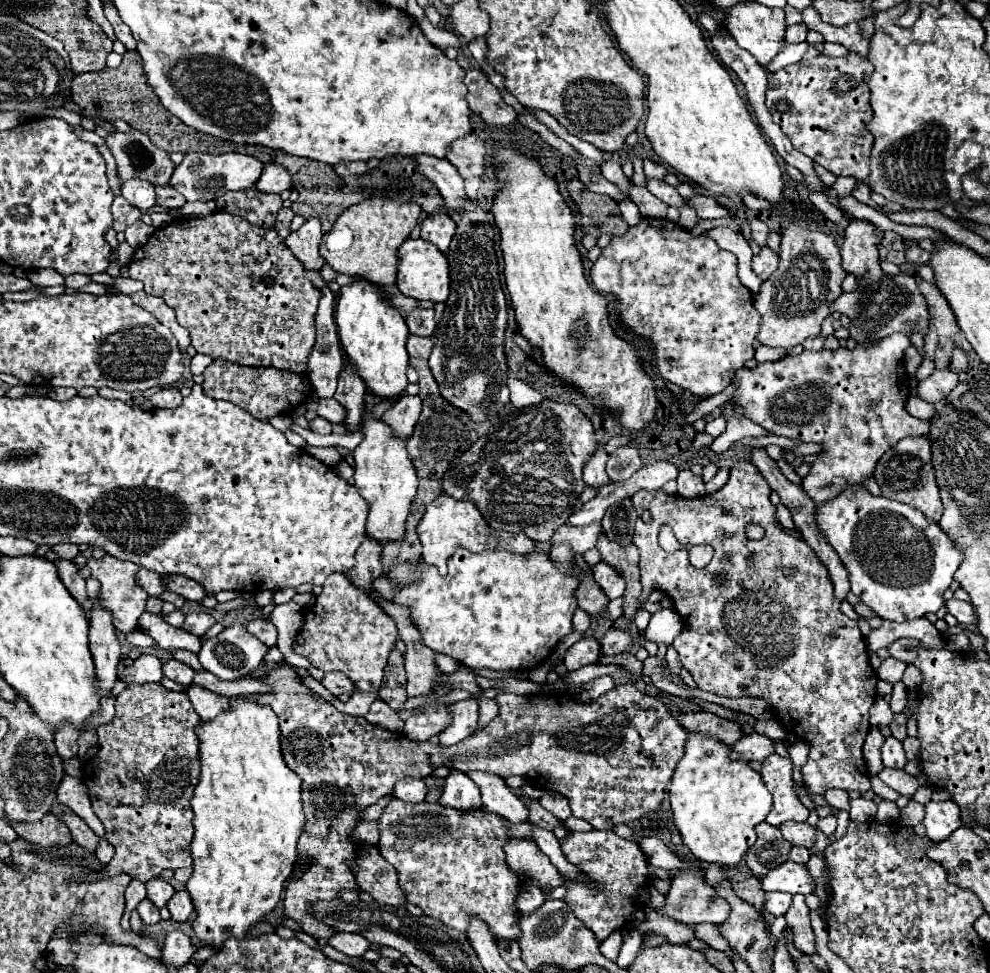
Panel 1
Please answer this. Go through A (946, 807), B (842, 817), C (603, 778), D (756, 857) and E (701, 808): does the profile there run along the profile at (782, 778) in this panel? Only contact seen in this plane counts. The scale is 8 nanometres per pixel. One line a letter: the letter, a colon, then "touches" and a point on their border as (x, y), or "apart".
A: apart
B: apart
C: apart
D: touches (771, 824)
E: touches (769, 793)

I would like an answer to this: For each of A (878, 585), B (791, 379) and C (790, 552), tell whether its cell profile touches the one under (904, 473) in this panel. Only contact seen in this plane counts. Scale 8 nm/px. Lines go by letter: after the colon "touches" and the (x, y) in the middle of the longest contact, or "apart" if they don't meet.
A: touches (911, 505)
B: touches (893, 445)
C: apart

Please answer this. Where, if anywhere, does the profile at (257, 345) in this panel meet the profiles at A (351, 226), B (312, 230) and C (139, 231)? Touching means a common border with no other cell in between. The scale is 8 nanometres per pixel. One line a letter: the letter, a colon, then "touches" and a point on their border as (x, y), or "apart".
A: apart
B: touches (293, 254)
C: touches (146, 240)

